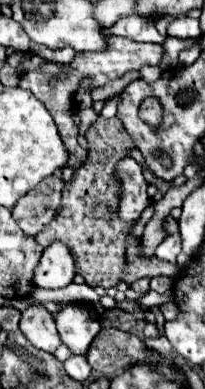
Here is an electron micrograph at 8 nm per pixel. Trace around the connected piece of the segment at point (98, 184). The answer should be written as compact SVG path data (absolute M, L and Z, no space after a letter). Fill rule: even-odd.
M98 116L94 124L90 124L86 132L88 140L88 158L82 164L74 178L64 184L62 202L56 218L42 230L36 240L38 244L46 246L54 240L64 242L76 262L76 272L86 280L86 284L112 288L118 282L132 284L144 276L152 278L158 274L172 276L176 270L174 264L168 264L158 258L148 258L142 254L142 240L132 236L134 222L126 222L118 218L118 200L122 200L122 182L116 176L116 164L130 156L136 148L134 140L128 138L126 128L120 124L120 118L114 116L110 120ZM108 216L108 218L104 218Z

